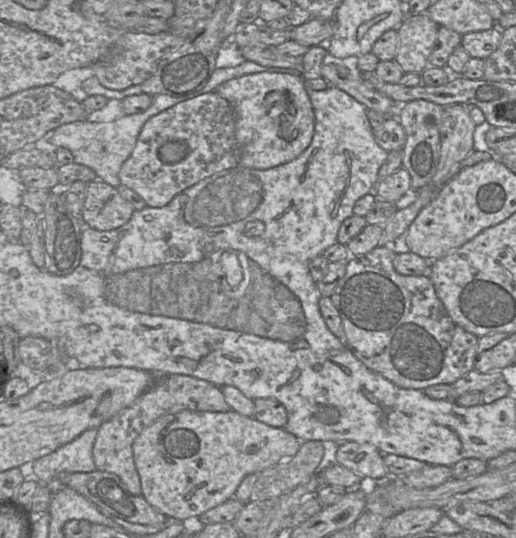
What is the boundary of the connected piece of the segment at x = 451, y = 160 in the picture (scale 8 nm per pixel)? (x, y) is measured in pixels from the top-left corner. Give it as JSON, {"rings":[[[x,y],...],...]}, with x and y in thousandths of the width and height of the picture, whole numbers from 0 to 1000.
{"rings":[[[899,195],[860,197],[851,299],[835,338],[824,348],[857,348],[891,318],[891,301],[919,281],[921,238]]]}

